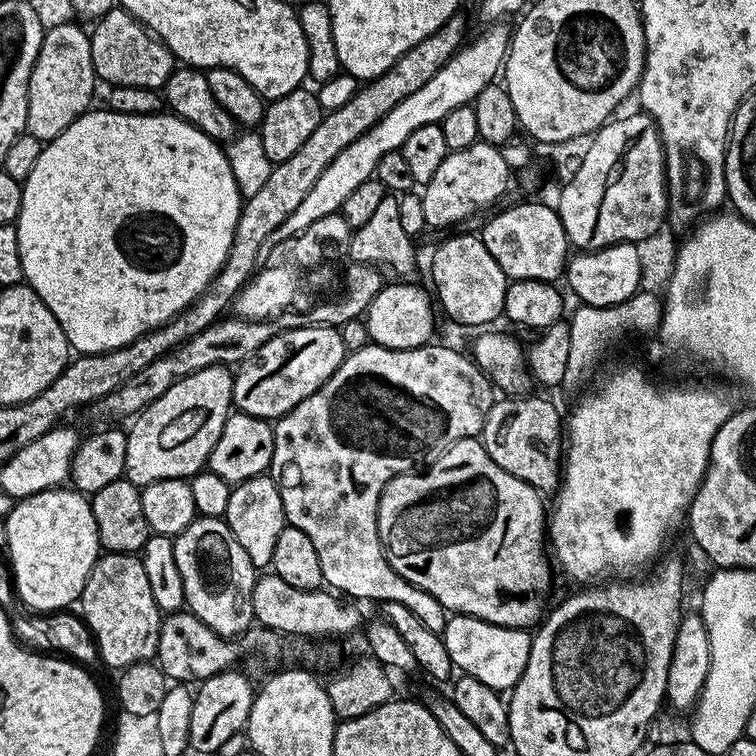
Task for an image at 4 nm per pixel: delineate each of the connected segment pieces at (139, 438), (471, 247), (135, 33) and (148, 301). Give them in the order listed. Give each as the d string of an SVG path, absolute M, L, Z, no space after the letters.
M219 364L206 366L206 370L198 370L170 386L162 398L158 398L149 408L145 408L131 421L132 428L127 429L126 442L126 478L131 484L143 486L159 480L183 480L191 478L208 463L208 455L214 450L218 438L222 434L222 426L226 426L228 417L233 411L232 381L234 372L231 367Z
M479 235L452 236L444 240L436 248L432 256L432 284L435 299L444 307L444 312L452 320L460 324L469 324L479 329L488 326L491 320L500 320L504 311L504 299L509 286L508 275L490 258L490 250L486 250Z
M119 6L95 21L90 35L90 54L94 58L94 70L101 81L108 86L142 86L163 89L170 74L176 71L178 61L172 51L152 35L144 25L137 22L130 13Z
M89 110L79 116L58 138L44 144L42 154L30 178L22 181L20 216L15 220L18 230L18 250L22 250L22 270L28 287L46 302L50 314L58 318L58 326L66 334L69 345L77 353L109 352L134 342L139 336L157 331L176 319L179 312L193 304L208 289L208 284L222 270L238 226L242 197L234 170L230 170L227 151L206 133L175 114L118 114L111 110Z

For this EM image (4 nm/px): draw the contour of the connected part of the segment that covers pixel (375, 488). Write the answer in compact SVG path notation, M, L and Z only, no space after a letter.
M370 342L362 350L348 352L336 373L318 391L307 396L302 402L298 402L298 406L294 406L285 416L279 417L275 421L274 458L270 475L276 481L278 490L282 494L285 521L291 527L302 530L302 534L306 534L306 538L310 538L310 542L314 542L314 550L318 550L318 566L322 566L322 578L329 589L356 602L361 602L360 600L398 602L402 606L406 606L406 610L410 610L410 614L414 614L414 618L418 618L418 622L422 622L422 626L426 626L426 630L443 633L444 627L448 625L450 619L449 613L442 606L442 602L438 602L438 598L434 598L430 594L426 594L426 590L406 582L406 578L402 578L394 571L384 553L384 544L378 538L378 526L376 525L378 502L385 486L394 477L402 475L403 472L411 472L421 466L433 464L435 460L442 458L442 454L446 454L446 450L450 450L450 446L454 446L454 442L479 437L488 412L494 403L494 395L492 396L494 385L485 376L484 371L476 365L476 361L472 359L471 355L464 353L463 356L462 353L455 352L454 349L447 348L444 344L436 343L429 342L423 348L383 348L380 344Z

